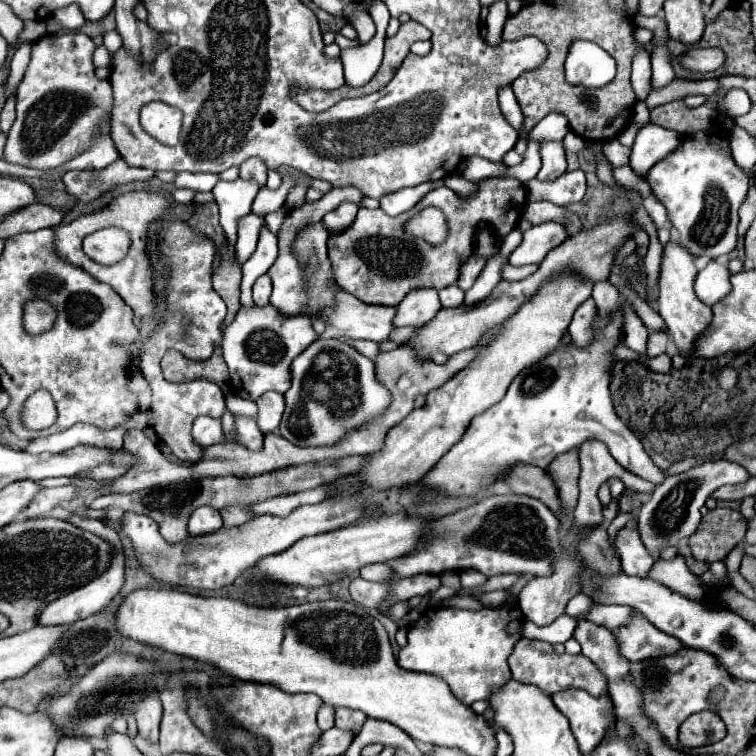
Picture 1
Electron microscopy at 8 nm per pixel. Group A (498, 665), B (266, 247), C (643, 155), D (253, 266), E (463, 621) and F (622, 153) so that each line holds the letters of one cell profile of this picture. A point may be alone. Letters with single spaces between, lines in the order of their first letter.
A E
B D
C
F

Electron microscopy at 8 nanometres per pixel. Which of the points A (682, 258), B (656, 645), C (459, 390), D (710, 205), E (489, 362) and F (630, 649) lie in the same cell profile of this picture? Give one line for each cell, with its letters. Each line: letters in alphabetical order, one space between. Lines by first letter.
A
B F
C E
D

